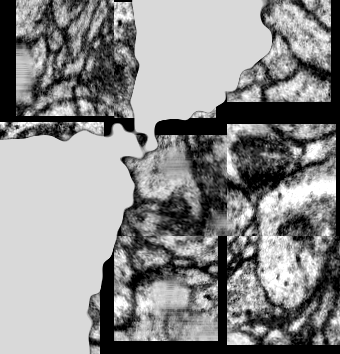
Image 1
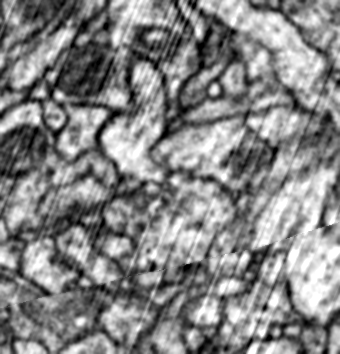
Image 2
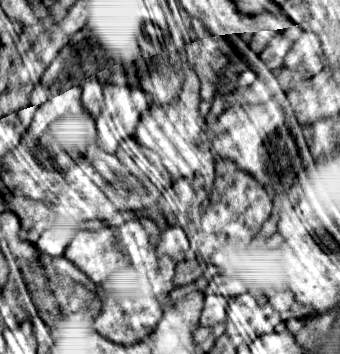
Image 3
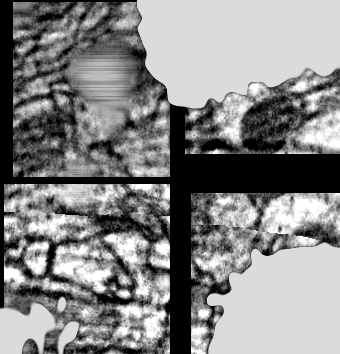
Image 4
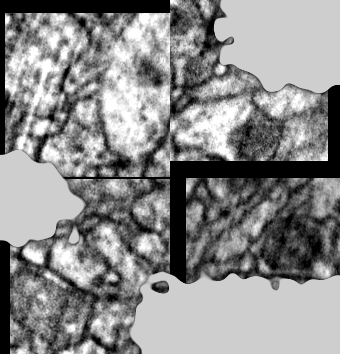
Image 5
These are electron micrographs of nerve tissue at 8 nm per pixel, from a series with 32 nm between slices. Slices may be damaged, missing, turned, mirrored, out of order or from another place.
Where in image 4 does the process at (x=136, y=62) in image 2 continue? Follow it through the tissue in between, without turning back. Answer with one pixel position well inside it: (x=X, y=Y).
(x=150, y=156)

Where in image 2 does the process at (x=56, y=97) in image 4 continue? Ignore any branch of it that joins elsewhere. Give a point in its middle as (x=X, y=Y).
(x=54, y=116)

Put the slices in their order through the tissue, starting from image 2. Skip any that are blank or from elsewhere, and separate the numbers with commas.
2, 5, 3, 1, 4

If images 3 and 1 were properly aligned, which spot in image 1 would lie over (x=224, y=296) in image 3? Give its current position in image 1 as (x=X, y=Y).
(x=190, y=287)

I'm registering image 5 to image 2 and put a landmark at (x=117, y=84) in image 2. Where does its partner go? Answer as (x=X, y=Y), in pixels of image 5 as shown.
(x=321, y=256)

